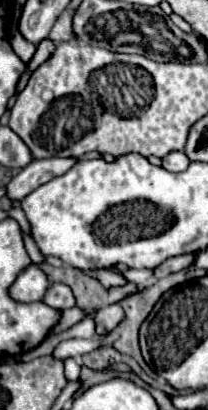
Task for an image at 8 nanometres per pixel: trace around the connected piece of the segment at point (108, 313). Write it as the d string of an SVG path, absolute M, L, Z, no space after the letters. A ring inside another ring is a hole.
M119 303L101 307L101 309L97 311L97 315L95 315L97 333L109 333L109 331L113 331L123 317L125 317L125 313L123 313L123 307L121 307Z

